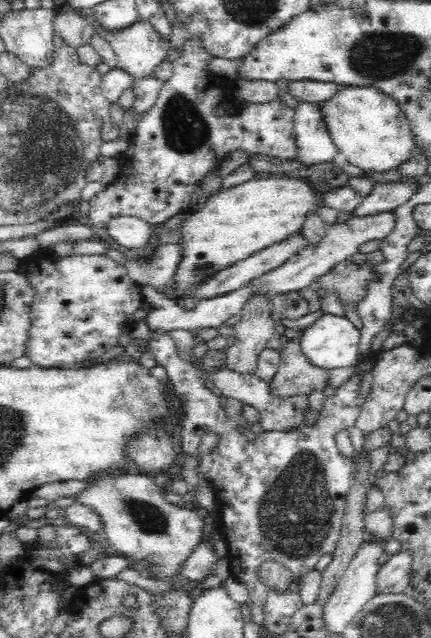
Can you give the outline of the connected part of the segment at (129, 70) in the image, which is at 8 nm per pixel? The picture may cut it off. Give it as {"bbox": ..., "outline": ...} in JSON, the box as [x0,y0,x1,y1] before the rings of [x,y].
{"bbox":[91,18,170,80],"outline":[[[91,18],[94,33],[105,38],[118,58],[117,67],[133,77],[133,80],[150,77],[165,61],[170,42],[159,36],[149,22],[135,21],[125,30],[104,30]]]}

